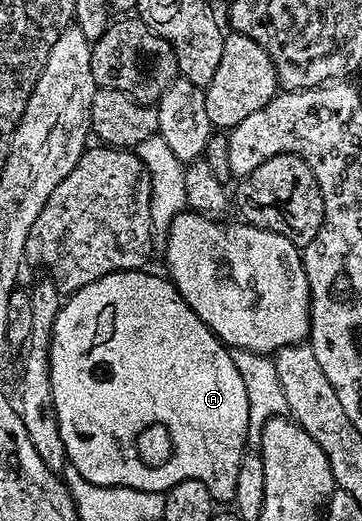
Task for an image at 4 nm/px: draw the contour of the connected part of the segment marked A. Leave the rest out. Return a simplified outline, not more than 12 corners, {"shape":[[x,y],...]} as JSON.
{"shape":[[168,277],[55,316],[68,465],[232,503],[249,401]]}

